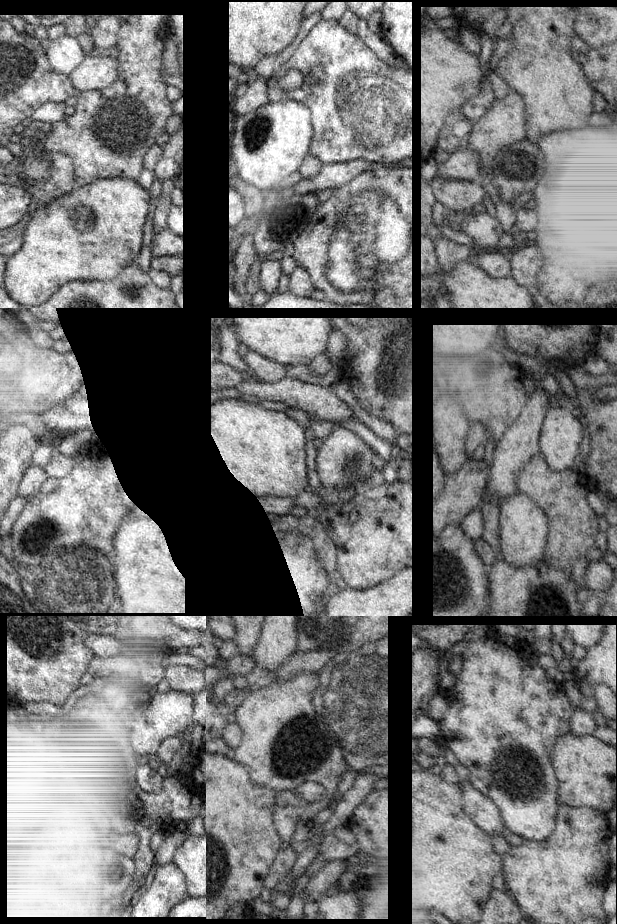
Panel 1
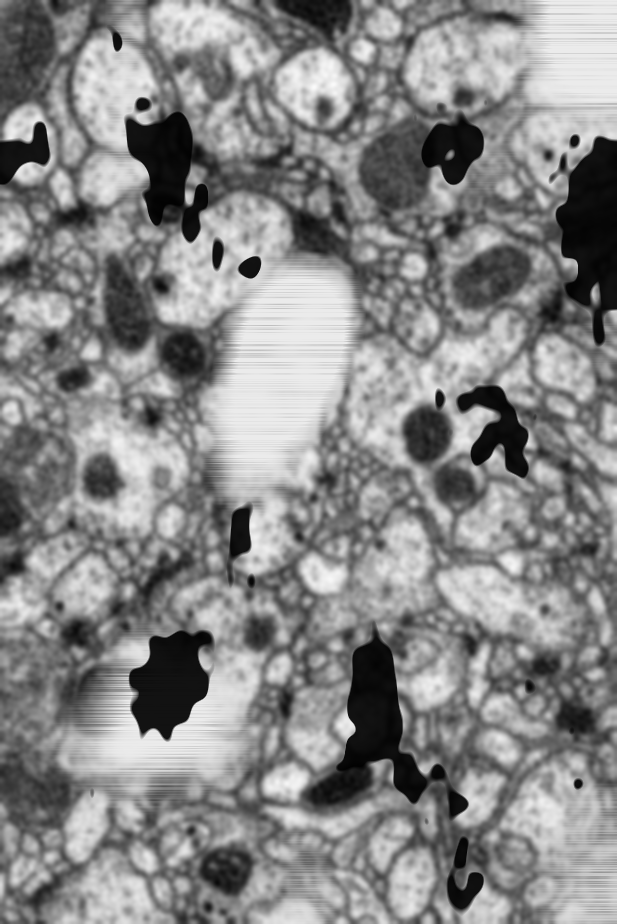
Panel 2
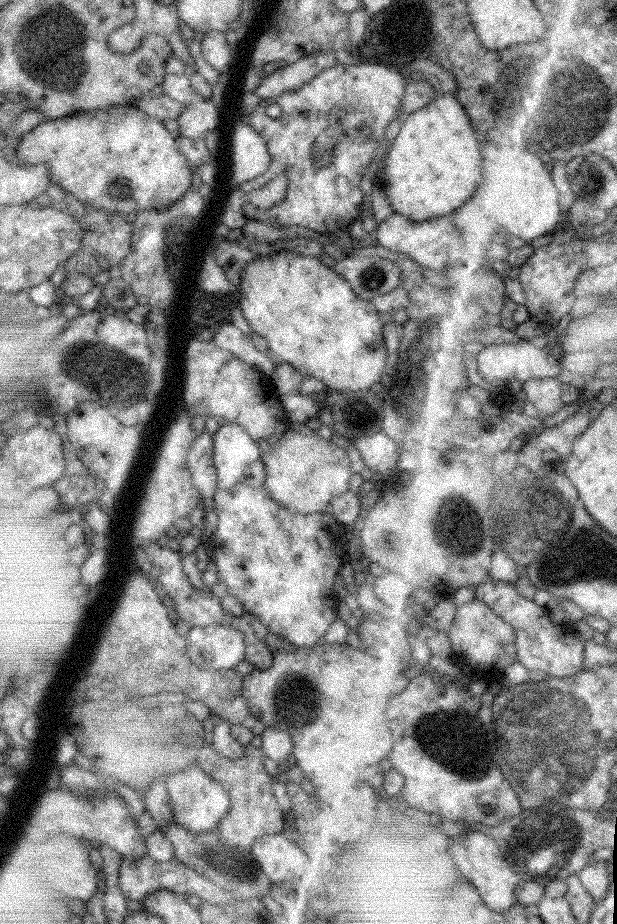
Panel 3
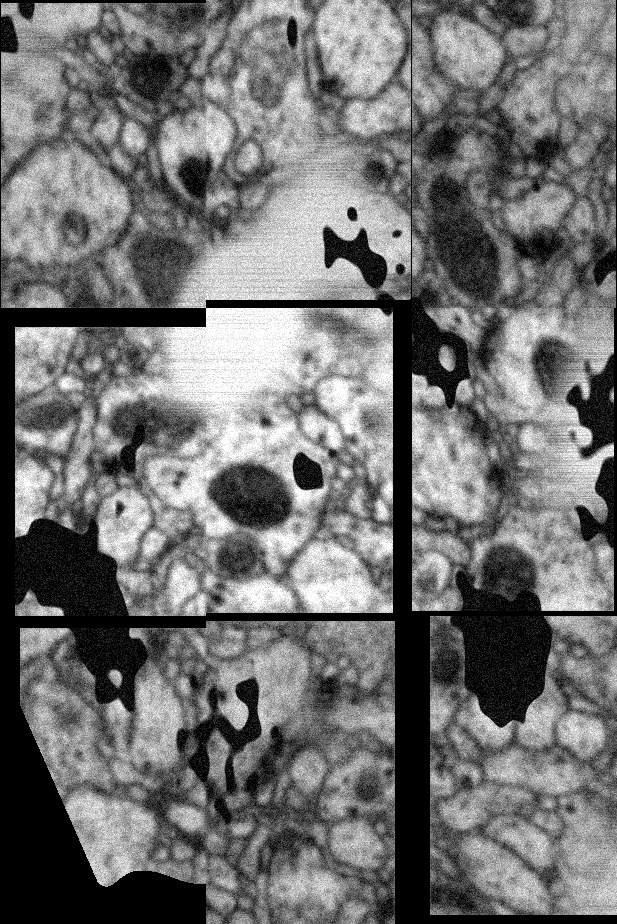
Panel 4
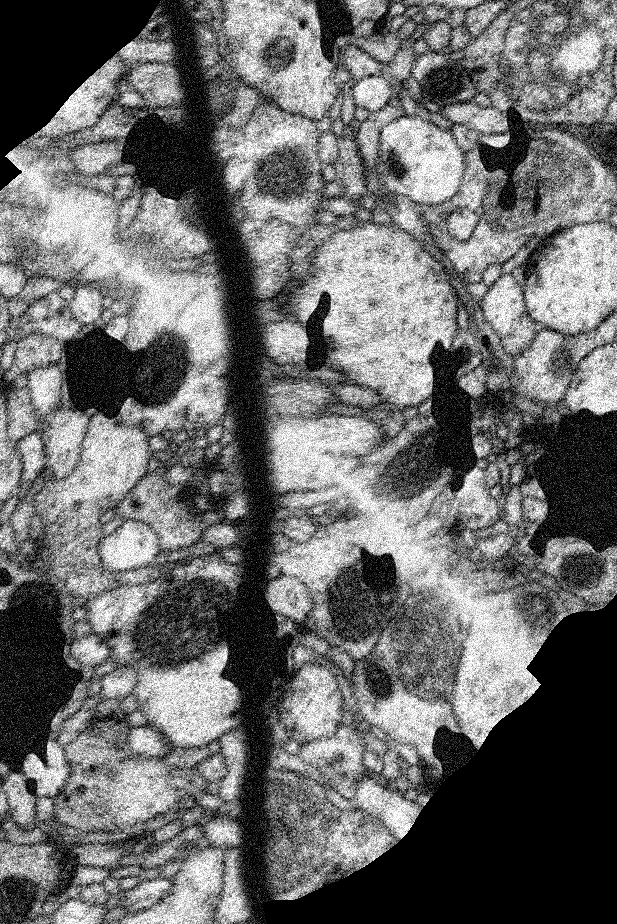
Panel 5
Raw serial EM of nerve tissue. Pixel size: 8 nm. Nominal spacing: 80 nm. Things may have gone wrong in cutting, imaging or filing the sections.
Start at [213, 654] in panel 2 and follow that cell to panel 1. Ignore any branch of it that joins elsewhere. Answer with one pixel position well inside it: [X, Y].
[223, 842]

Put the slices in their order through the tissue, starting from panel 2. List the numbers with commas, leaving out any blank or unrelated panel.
2, 3, 4, 1, 5

